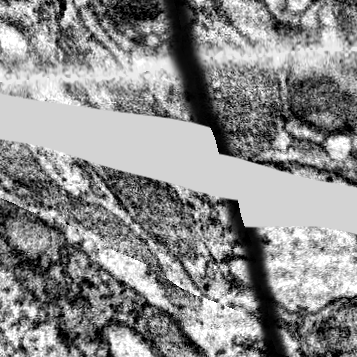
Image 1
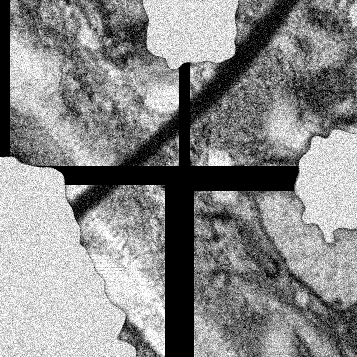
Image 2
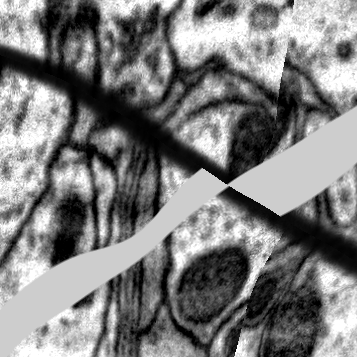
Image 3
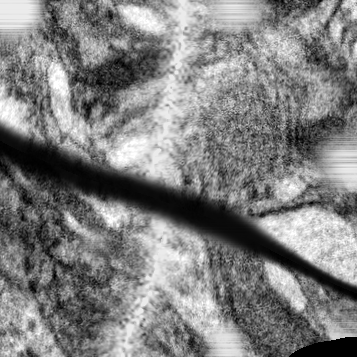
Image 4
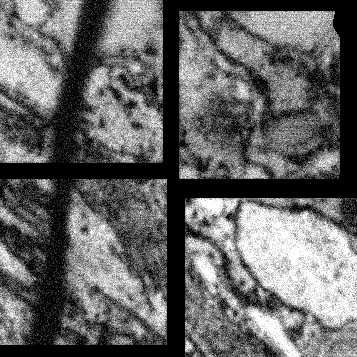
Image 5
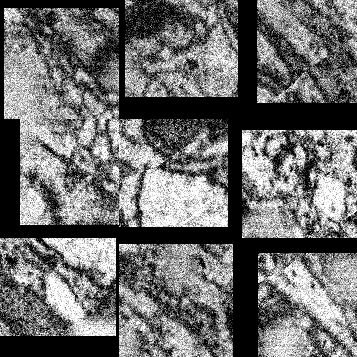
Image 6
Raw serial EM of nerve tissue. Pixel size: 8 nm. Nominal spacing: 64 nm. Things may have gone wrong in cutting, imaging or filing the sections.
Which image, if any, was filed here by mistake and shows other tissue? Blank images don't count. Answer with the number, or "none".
3

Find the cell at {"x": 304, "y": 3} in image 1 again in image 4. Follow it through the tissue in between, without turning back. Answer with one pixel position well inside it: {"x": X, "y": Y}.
{"x": 336, "y": 28}

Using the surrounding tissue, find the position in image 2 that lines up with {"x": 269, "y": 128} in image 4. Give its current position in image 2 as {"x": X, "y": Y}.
{"x": 261, "y": 80}

